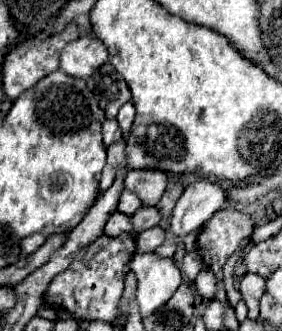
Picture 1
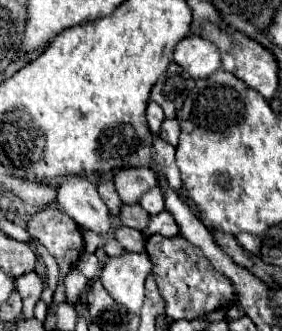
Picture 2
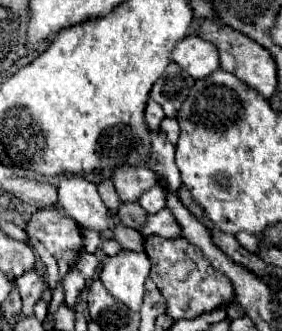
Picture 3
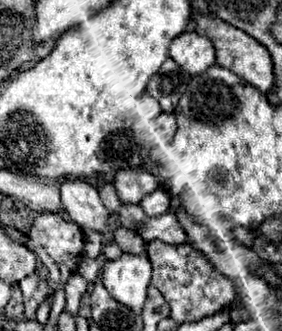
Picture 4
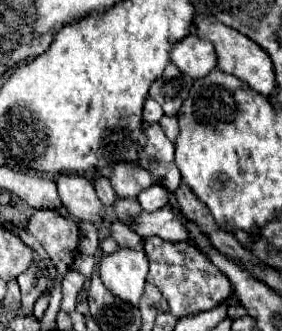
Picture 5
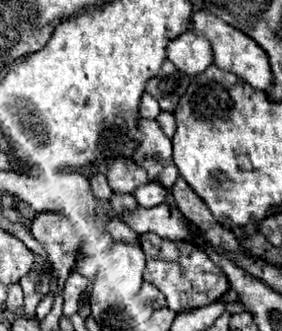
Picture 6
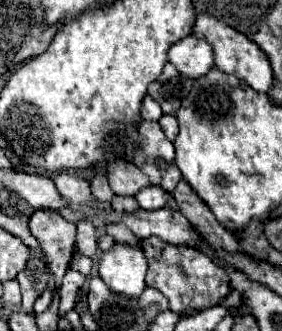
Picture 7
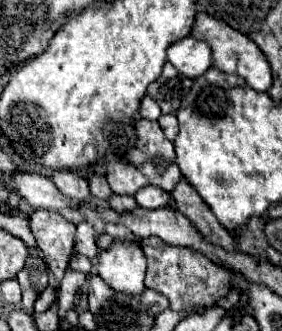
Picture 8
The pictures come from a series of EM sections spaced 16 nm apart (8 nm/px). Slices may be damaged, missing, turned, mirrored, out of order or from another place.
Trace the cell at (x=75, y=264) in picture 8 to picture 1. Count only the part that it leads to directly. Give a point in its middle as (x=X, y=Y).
(x=191, y=266)

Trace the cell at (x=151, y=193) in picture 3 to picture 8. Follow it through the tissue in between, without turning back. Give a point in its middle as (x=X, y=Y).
(x=151, y=198)

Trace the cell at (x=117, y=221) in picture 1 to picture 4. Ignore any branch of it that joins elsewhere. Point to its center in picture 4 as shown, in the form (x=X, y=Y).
(x=165, y=228)

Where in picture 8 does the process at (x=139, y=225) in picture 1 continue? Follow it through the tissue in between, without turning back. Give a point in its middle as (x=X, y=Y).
(x=120, y=204)

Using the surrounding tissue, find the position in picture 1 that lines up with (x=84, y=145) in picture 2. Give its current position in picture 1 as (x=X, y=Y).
(x=197, y=145)

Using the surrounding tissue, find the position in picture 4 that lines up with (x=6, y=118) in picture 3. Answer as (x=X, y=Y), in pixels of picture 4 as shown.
(x=8, y=122)

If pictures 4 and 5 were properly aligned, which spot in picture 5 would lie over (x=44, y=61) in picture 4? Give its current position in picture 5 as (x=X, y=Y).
(x=42, y=57)

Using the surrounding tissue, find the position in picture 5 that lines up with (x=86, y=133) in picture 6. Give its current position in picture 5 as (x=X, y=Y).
(x=88, y=136)

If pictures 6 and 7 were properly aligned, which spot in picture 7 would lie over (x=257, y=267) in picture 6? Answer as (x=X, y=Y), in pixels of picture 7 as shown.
(x=259, y=270)

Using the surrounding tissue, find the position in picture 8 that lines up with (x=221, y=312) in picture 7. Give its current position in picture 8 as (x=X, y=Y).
(x=221, y=312)

